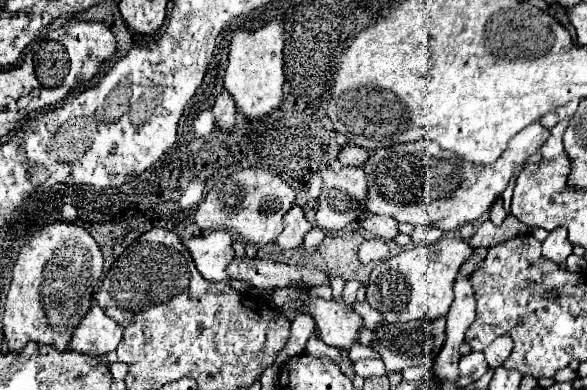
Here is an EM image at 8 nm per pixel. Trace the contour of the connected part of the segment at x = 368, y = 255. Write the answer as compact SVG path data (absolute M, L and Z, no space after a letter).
M370 238L370 240L364 240L358 248L358 260L362 264L376 264L378 260L382 258L388 258L390 256L390 248L384 240L378 240L378 238Z

